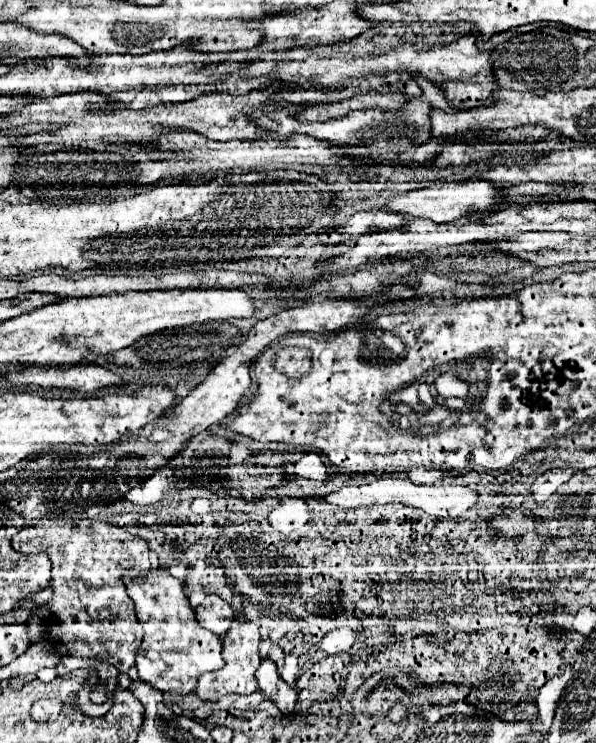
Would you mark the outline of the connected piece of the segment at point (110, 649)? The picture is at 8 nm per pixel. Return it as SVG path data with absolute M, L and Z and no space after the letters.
M50 519L50 525L32 525L22 527L12 537L12 547L20 553L40 553L46 551L52 561L52 581L54 597L48 603L54 623L50 625L50 635L58 645L60 655L76 655L76 657L98 657L118 667L118 671L126 673L134 665L136 651L142 641L142 625L136 619L134 603L128 597L126 585L122 581L126 569L138 569L143 577L150 569L148 559L148 543L142 537L134 537L126 531L126 527L114 523L102 523L92 519Z

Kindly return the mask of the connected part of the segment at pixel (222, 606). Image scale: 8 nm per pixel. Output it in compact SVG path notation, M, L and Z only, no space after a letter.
M210 593L196 607L196 619L204 629L210 629L220 637L230 629L234 621L234 611L222 597L218 597L216 593Z

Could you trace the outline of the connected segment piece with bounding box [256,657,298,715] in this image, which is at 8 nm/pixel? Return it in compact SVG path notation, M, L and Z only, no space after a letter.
M266 657L262 659L258 671L256 671L256 679L260 685L260 691L284 713L284 715L292 715L294 713L294 703L298 699L298 693L294 687L290 687L276 669L276 663Z

